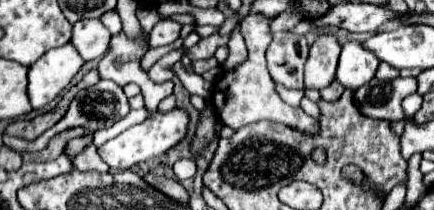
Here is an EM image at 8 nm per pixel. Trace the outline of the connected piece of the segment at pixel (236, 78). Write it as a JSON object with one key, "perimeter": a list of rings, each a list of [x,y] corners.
{"perimeter":[[[246,16],[242,20],[242,36],[246,40],[248,46],[248,60],[244,64],[240,64],[238,68],[226,72],[220,82],[214,84],[212,90],[212,104],[216,108],[216,116],[222,120],[222,124],[238,130],[244,128],[248,124],[260,122],[260,120],[268,120],[268,122],[276,122],[276,124],[284,124],[290,126],[298,132],[302,132],[304,136],[318,136],[320,134],[320,124],[318,120],[314,120],[312,116],[308,116],[302,108],[292,108],[288,106],[280,94],[276,92],[276,84],[272,82],[268,70],[266,70],[266,48],[272,42],[272,34],[268,32],[268,24],[270,20],[264,16]]]}

